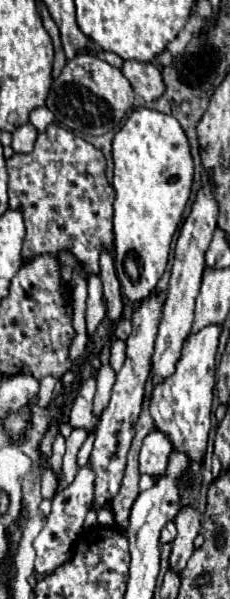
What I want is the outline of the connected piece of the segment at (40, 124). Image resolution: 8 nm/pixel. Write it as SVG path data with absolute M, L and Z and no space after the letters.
M35 108L35 110L31 110L31 114L29 114L29 122L31 122L39 132L43 132L43 128L47 128L47 124L53 122L53 116L51 116L51 112L47 112L47 108Z

